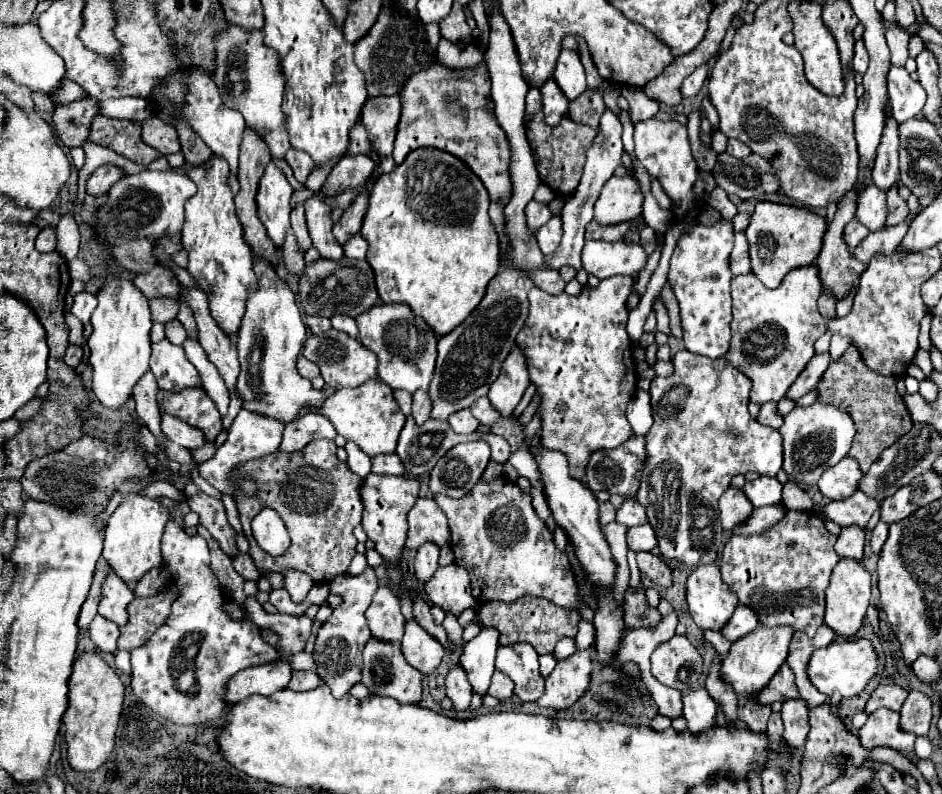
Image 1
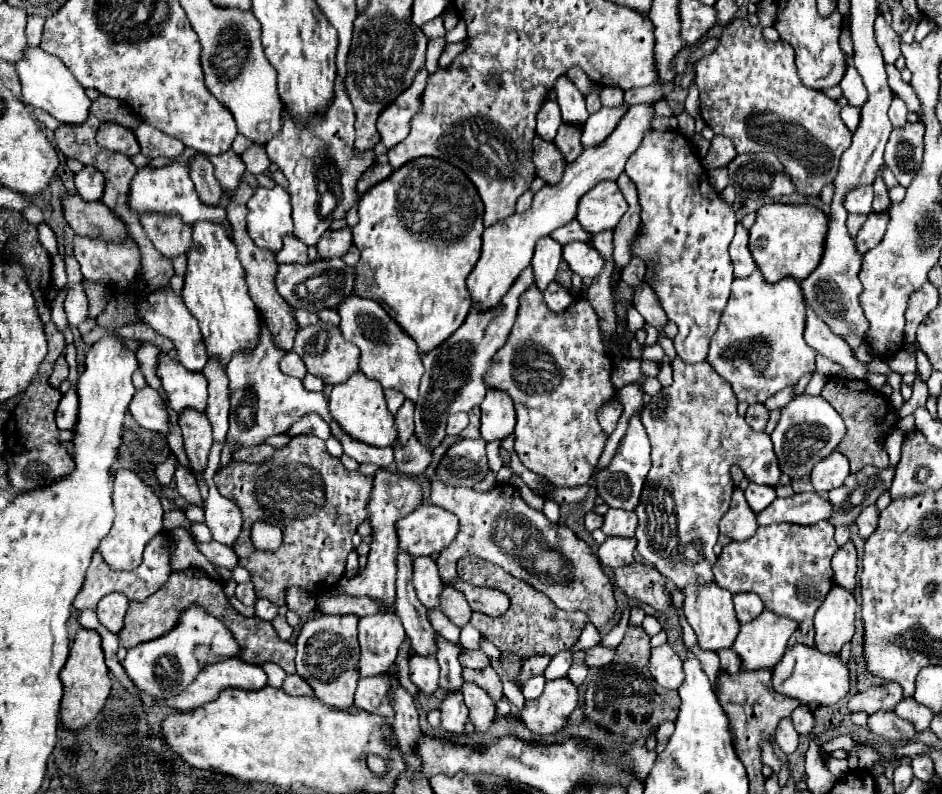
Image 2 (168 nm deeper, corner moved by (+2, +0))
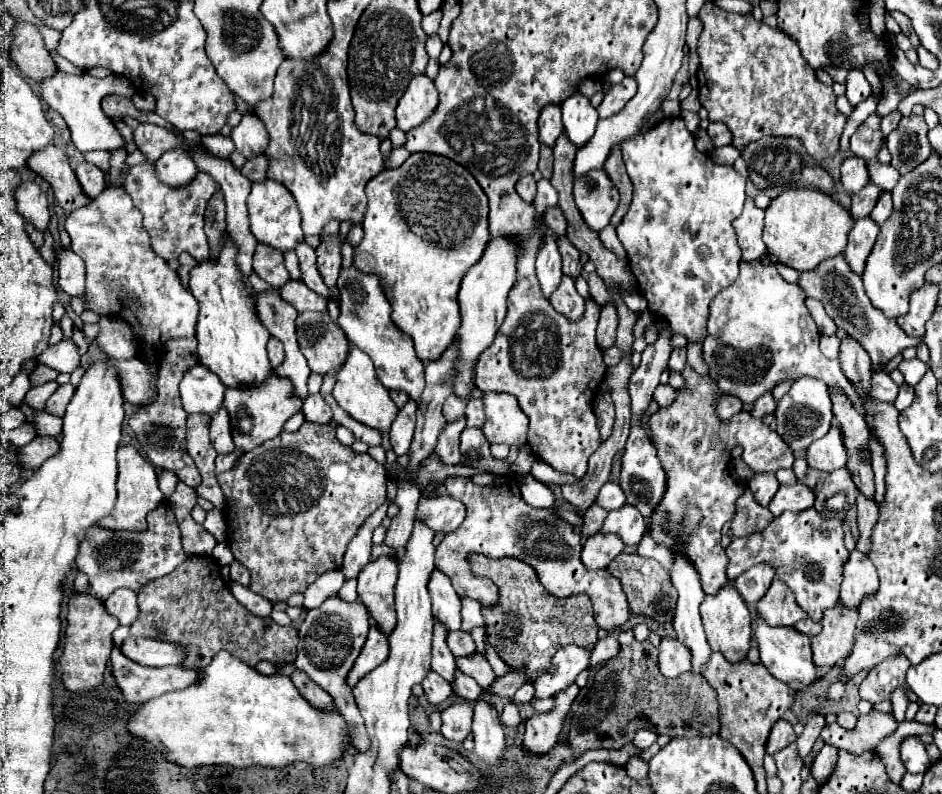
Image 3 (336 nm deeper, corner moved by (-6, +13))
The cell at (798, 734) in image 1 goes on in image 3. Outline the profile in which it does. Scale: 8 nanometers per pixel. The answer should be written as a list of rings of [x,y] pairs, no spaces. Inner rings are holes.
[[[776,721],[770,735],[768,735],[768,743],[766,743],[766,753],[768,755],[774,755],[776,751],[784,749],[786,745],[790,745],[792,741],[796,741],[796,735],[794,735],[794,729],[788,721]]]

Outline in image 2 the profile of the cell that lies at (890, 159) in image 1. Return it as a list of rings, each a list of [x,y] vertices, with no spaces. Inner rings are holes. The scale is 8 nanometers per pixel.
[[[880,172],[880,176],[874,180],[872,188],[874,188],[874,210],[880,212],[880,210],[888,208],[888,204],[890,204],[890,196],[888,196],[888,188],[886,188],[886,184],[884,184],[882,172]]]

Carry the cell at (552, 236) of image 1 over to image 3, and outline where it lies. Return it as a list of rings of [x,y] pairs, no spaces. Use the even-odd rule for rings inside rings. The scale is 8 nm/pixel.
[[[548,233],[544,237],[544,243],[538,251],[538,259],[536,259],[536,275],[542,287],[542,293],[546,299],[550,299],[550,295],[556,291],[556,287],[560,285],[562,279],[562,259],[558,253],[558,245],[556,245],[556,235]]]

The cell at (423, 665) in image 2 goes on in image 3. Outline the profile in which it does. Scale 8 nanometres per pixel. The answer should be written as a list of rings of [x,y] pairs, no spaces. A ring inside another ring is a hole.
[[[430,671],[428,677],[422,681],[422,689],[424,689],[424,695],[426,695],[428,703],[434,705],[434,707],[444,703],[452,695],[452,687],[448,685],[448,681],[444,681],[434,671]]]

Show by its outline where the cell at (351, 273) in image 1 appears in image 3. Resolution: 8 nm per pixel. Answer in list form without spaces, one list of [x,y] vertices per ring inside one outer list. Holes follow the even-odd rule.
[[[256,245],[256,257],[252,261],[252,269],[260,279],[268,281],[276,289],[290,281],[282,253],[268,245]]]

